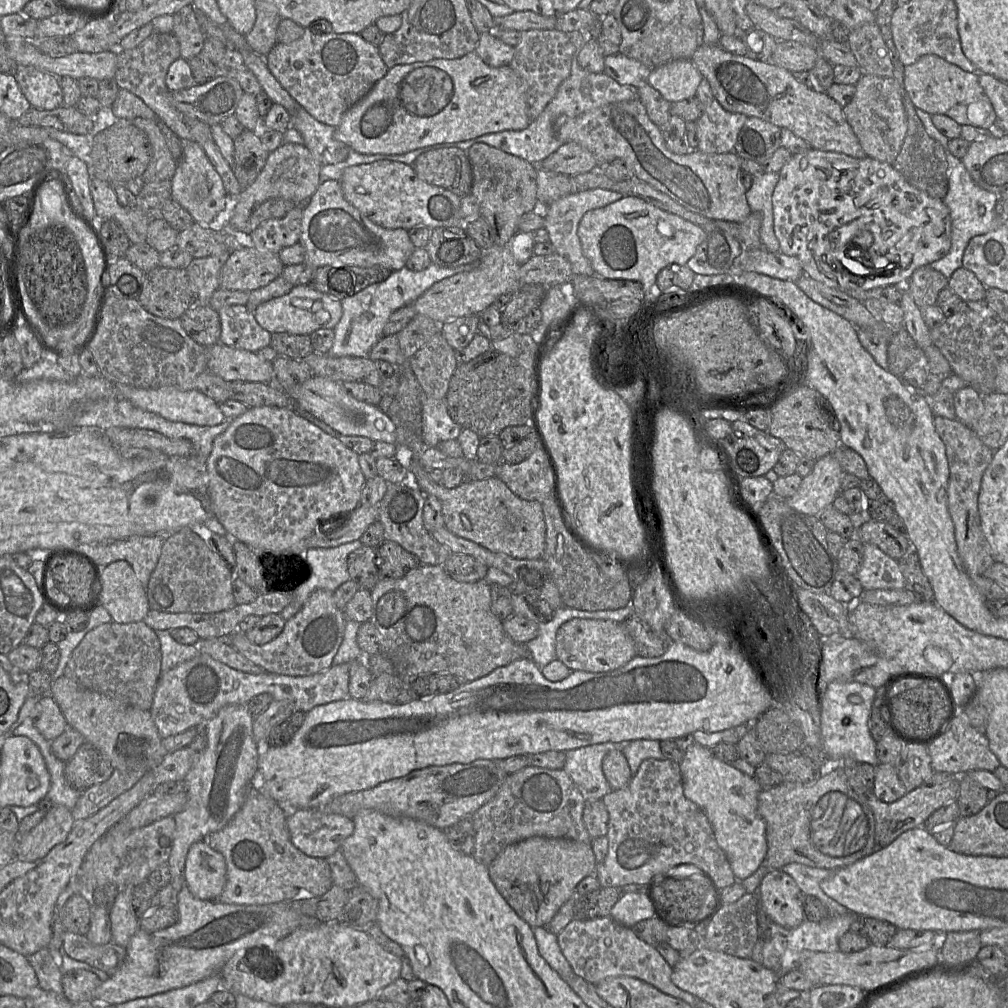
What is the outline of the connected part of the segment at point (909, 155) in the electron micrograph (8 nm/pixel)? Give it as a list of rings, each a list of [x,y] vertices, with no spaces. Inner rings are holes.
[[[895,56],[892,63],[894,65],[894,78],[901,86],[902,100],[908,126],[901,151],[893,165],[910,185],[933,198],[944,200],[949,191],[949,167],[944,148],[937,140],[928,134],[916,113],[916,106],[903,87],[905,66],[900,62],[899,56]]]

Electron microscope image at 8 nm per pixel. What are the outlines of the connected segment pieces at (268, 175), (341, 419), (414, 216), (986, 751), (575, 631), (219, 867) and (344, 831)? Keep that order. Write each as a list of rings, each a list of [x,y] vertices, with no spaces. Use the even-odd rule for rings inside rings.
[[[282,143],[267,156],[258,178],[232,201],[230,228],[240,230],[247,224],[252,212],[264,201],[281,198],[299,204],[309,199],[320,184],[319,167],[309,149],[302,143]]]
[[[312,375],[299,388],[289,390],[292,404],[313,415],[343,436],[363,436],[374,442],[397,444],[396,426],[378,406],[354,398],[343,383],[323,376]]]
[[[378,160],[346,168],[339,180],[345,199],[373,223],[387,229],[416,226],[429,229],[461,227],[461,197],[421,180],[411,166],[391,160]]]
[[[963,715],[957,716],[947,732],[927,747],[934,772],[963,775],[973,770],[995,771],[1000,762],[989,748],[985,733],[972,727]]]
[[[572,619],[556,633],[556,656],[571,671],[591,673],[619,669],[637,656],[634,642],[623,623],[611,620]]]
[[[204,841],[192,844],[186,857],[185,880],[195,898],[218,901],[227,881],[224,856]]]
[[[303,808],[287,815],[287,827],[295,847],[307,856],[326,859],[340,850],[345,839],[353,833],[354,823],[346,816],[328,813],[322,808]]]

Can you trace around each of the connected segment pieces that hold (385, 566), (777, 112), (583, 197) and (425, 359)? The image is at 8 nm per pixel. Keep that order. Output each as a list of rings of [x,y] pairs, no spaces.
[[[384,540],[377,548],[381,577],[401,578],[421,565],[419,559],[398,543]]]
[[[703,43],[693,54],[691,61],[701,75],[708,80],[714,97],[726,111],[744,114],[747,117],[757,117],[780,128],[787,128],[807,142],[811,148],[817,150],[839,152],[854,158],[867,156],[858,137],[846,120],[843,107],[826,92],[812,90],[799,82],[792,72],[771,62],[754,60],[746,55],[732,54],[718,44]]]
[[[603,188],[579,190],[576,193],[563,196],[542,208],[545,221],[544,228],[549,233],[549,241],[553,244],[555,252],[571,264],[573,275],[595,275],[589,261],[582,252],[578,236],[578,225],[583,215],[589,210],[605,207],[622,197],[621,193]]]
[[[441,331],[408,359],[408,367],[415,374],[426,396],[438,400],[446,398],[450,379],[457,366],[455,350]]]

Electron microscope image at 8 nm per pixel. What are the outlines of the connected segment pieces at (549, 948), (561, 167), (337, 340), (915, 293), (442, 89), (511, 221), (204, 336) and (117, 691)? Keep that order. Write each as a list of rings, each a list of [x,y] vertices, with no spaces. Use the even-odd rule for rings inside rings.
[[[536,926],[532,928],[539,953],[546,962],[563,980],[575,974],[559,947],[557,935],[550,931],[547,926]]]
[[[574,142],[560,146],[554,153],[545,158],[538,167],[569,176],[599,169],[593,154]]]
[[[477,262],[457,268],[441,268],[433,263],[421,271],[412,271],[406,266],[392,271],[389,277],[380,283],[372,284],[359,293],[340,300],[342,317],[333,328],[334,342],[328,354],[331,357],[368,357],[373,346],[383,337],[383,329],[393,312],[413,304],[433,284],[459,272],[468,272],[477,266]]]
[[[923,266],[914,271],[906,289],[913,297],[915,303],[924,308],[936,304],[942,289],[949,285],[949,279],[941,272],[929,266]]]
[[[474,50],[473,52],[457,59],[434,59],[427,62],[416,62],[389,68],[385,76],[376,82],[363,98],[346,111],[340,124],[335,129],[334,138],[361,154],[395,155],[405,154],[419,148],[431,147],[441,143],[456,143],[471,140],[481,135],[505,130],[523,130],[529,124],[530,119],[527,114],[525,88],[520,77],[509,65],[501,67],[491,67],[487,65]]]
[[[485,143],[473,144],[466,153],[472,168],[470,194],[477,201],[480,216],[487,221],[495,244],[507,245],[519,232],[522,215],[538,208],[537,165]]]
[[[196,303],[179,320],[188,336],[197,344],[209,347],[220,342],[219,315],[207,303]]]
[[[143,621],[100,625],[87,632],[73,650],[63,675],[122,704],[149,711],[161,675],[160,641]]]

